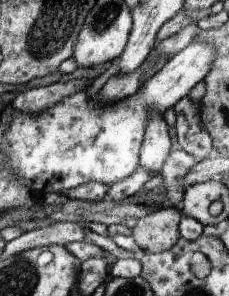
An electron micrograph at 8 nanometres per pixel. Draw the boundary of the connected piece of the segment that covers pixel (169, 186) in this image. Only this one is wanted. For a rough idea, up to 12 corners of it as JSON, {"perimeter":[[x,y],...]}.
{"perimeter":[[184,149],[170,150],[161,169],[168,204],[180,210],[184,177],[196,162]]}

